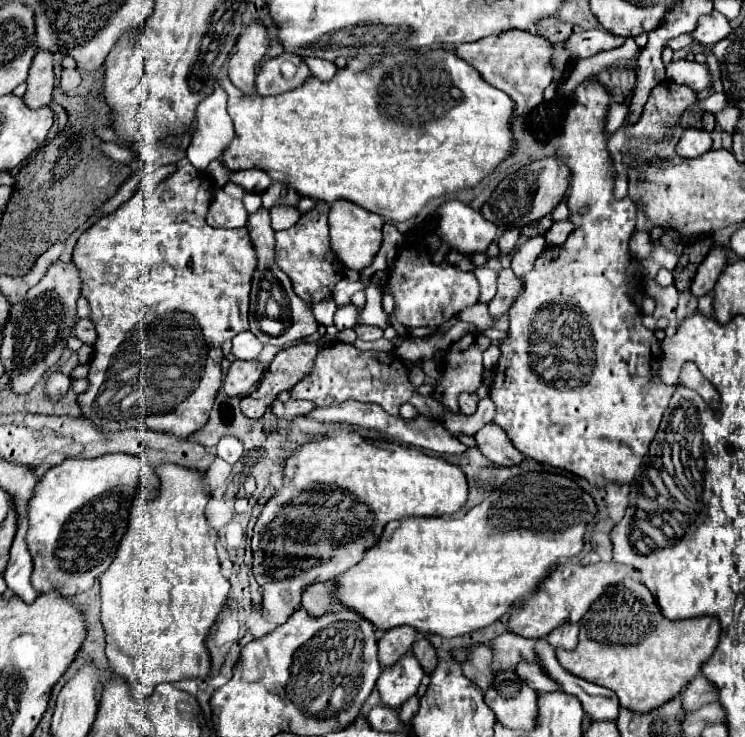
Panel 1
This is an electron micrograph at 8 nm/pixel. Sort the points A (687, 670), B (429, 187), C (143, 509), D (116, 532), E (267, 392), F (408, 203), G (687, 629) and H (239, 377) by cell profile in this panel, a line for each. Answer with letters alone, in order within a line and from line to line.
A G
B F
C
D
E
H

